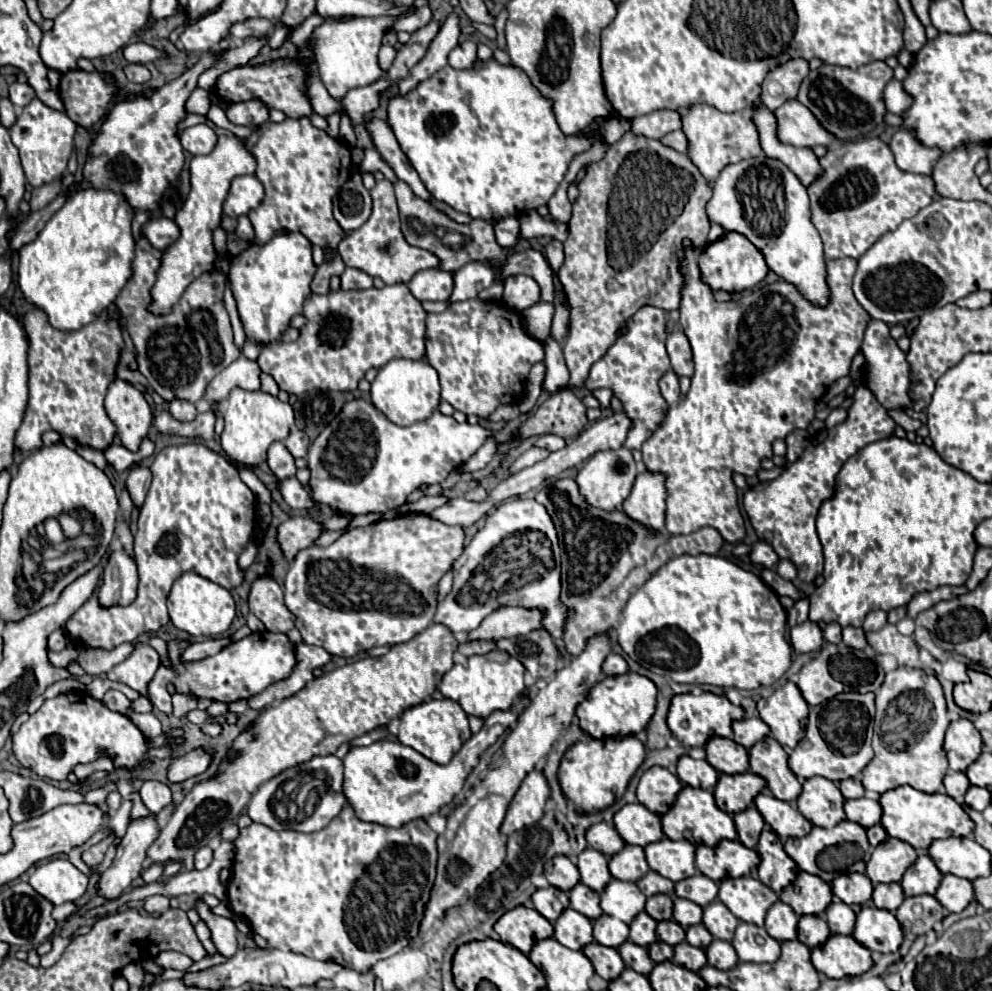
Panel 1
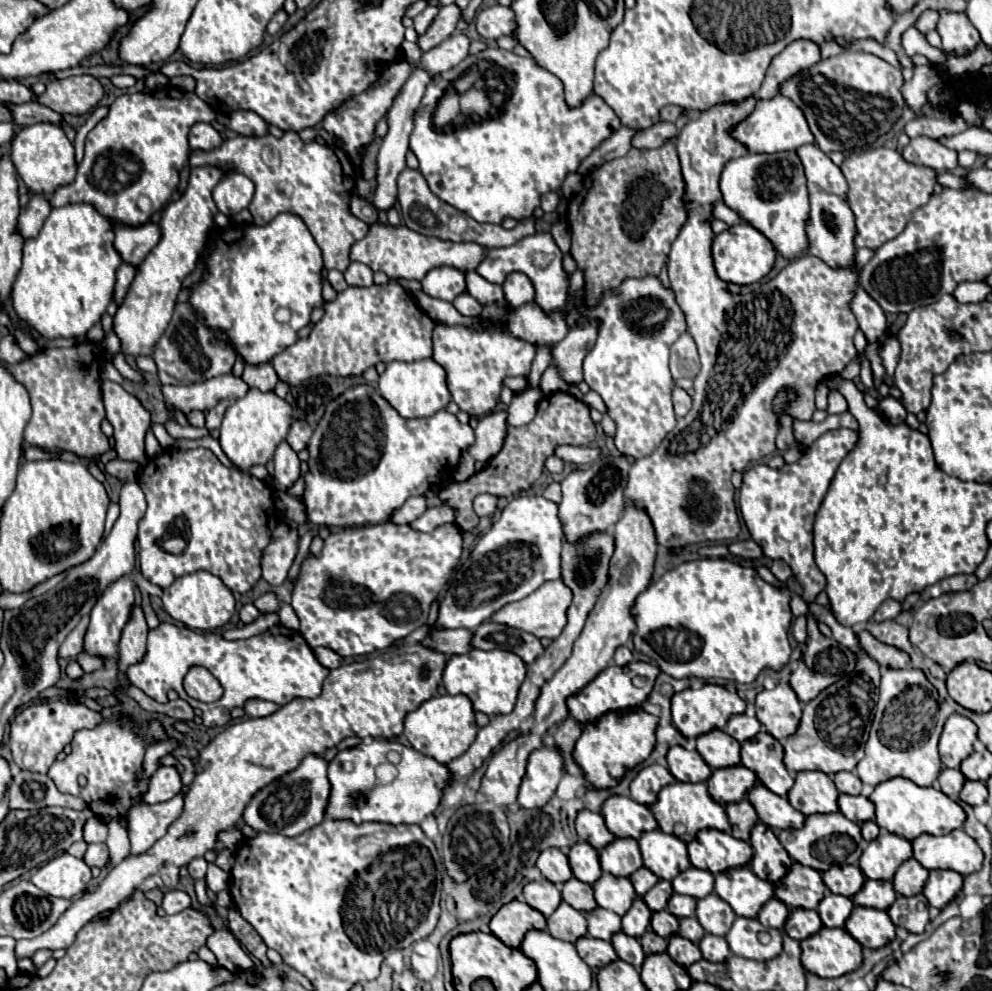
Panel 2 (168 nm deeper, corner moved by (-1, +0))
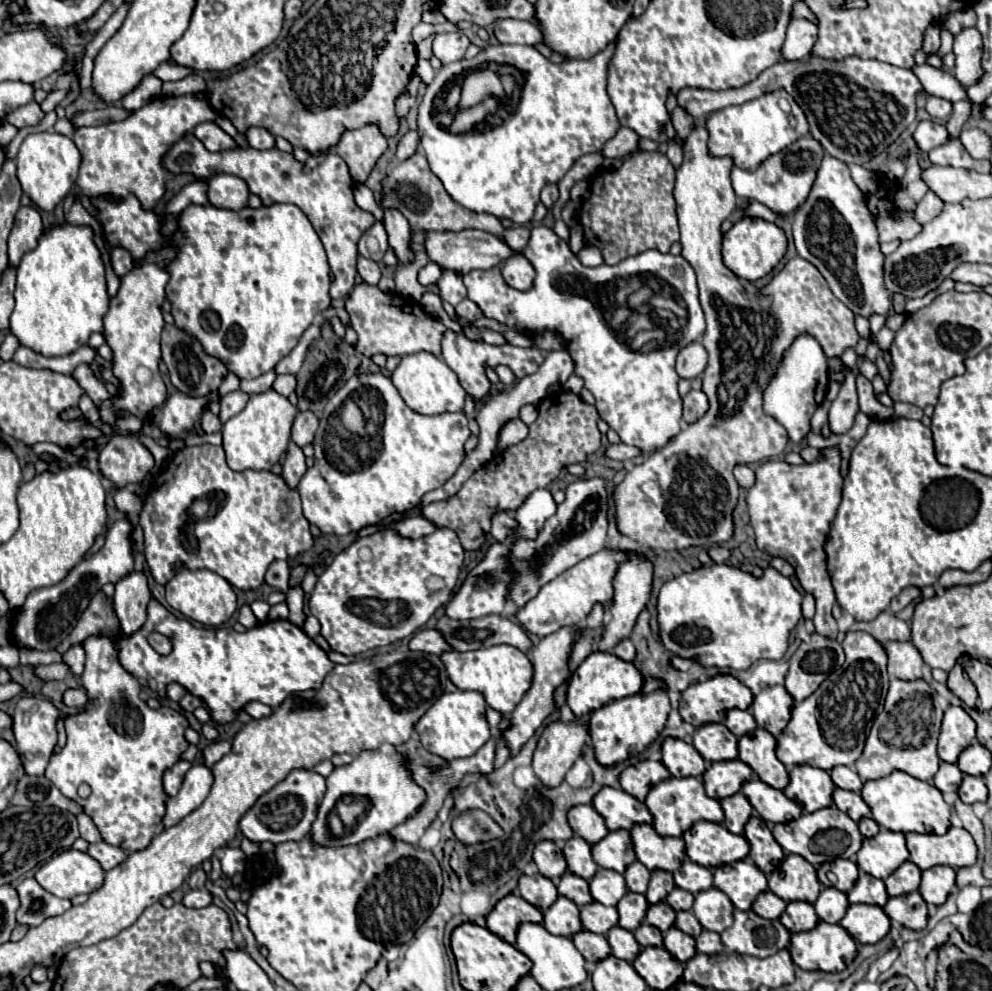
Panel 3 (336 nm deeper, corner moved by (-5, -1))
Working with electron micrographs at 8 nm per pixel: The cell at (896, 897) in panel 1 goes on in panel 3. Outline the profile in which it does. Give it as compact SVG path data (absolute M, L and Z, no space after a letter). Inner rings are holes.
M860 872L856 886L848 892L848 900L850 904L876 904L876 906L884 906L888 900L886 894L886 886L882 880L872 878L870 874Z

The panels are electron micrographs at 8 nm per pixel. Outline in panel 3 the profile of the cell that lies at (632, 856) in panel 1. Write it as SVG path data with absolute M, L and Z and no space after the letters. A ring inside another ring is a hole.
M628 830L608 832L600 842L592 844L592 858L600 868L624 872L628 864L636 860L632 838Z

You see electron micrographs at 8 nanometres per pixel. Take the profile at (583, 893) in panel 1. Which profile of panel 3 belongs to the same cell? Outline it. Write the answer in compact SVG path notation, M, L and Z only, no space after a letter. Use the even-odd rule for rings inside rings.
M564 872L558 884L558 892L566 898L570 898L572 902L576 902L576 906L584 906L592 902L590 890L588 890L588 882L572 872Z

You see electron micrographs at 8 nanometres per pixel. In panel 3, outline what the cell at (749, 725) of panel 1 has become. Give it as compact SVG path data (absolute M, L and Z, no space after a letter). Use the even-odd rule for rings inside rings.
M728 710L724 726L736 738L740 738L740 736L744 736L744 734L748 734L748 732L752 732L756 728L756 720L752 718L750 710Z

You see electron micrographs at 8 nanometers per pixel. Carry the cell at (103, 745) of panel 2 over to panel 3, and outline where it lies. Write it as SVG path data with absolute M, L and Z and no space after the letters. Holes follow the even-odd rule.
M108 636L84 640L84 650L88 652L88 660L80 684L88 694L88 704L82 712L64 718L66 746L52 754L46 778L66 798L76 800L84 808L104 842L138 852L150 844L156 828L162 824L168 800L162 774L188 748L184 738L188 720L168 706L152 710L140 698L140 682L120 666ZM108 770L112 770L112 776ZM82 782L92 788L88 798L76 794Z

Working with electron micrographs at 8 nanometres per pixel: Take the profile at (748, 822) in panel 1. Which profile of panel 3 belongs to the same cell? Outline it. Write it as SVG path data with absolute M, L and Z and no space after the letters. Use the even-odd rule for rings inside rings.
M736 792L736 794L720 800L720 806L724 810L724 826L732 834L742 834L744 824L752 816L752 804L748 802L748 798L744 798L742 792Z

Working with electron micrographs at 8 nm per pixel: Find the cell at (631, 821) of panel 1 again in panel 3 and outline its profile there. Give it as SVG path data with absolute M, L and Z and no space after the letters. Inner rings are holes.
M600 788L600 792L592 798L592 806L602 814L608 830L630 830L634 824L652 824L648 808L620 788Z

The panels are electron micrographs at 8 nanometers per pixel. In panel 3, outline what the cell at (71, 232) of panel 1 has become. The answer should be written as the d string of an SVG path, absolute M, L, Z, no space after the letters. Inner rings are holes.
M52 226L42 234L38 246L24 254L16 270L16 290L14 290L14 312L10 316L10 334L14 334L20 346L26 346L42 356L66 356L84 346L92 332L102 332L102 318L108 312L106 294L106 270L100 258L100 250L94 244L94 234L88 226Z

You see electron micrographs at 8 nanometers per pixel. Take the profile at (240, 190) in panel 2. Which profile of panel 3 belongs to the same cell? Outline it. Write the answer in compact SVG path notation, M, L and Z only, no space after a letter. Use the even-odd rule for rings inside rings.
M218 174L208 180L206 190L208 202L216 208L228 208L228 210L242 210L248 206L248 186L242 178L234 174Z

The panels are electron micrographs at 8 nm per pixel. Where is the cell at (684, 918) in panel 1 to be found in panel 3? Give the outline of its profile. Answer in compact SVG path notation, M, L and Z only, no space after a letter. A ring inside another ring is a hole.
M674 888L672 894L668 894L668 898L666 898L666 904L670 904L676 912L678 910L690 910L692 902L694 902L694 896L686 890L680 890L680 888Z

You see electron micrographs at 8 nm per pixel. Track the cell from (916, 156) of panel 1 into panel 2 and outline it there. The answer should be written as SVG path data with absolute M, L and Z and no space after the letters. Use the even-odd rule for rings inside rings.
M916 137L904 149L902 157L908 163L932 167L936 173L954 171L958 167L958 153L944 147L940 141L930 137Z

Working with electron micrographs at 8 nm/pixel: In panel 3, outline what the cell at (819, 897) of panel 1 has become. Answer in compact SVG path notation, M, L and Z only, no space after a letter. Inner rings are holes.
M788 854L780 868L768 876L768 888L784 902L802 900L812 904L820 894L816 868L808 866L804 858L796 858L796 854Z

